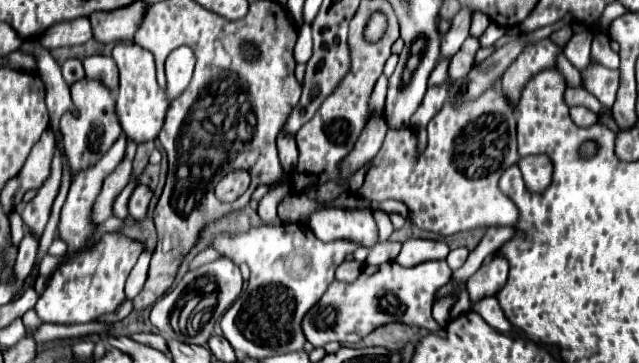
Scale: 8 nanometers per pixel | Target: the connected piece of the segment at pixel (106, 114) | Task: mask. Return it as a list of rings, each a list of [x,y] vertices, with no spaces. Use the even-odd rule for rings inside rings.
[[[84,77],[70,87],[72,93],[72,109],[66,111],[60,119],[60,131],[64,135],[66,155],[72,173],[92,167],[102,159],[102,155],[114,145],[114,141],[122,135],[122,127],[116,115],[116,99],[114,95],[104,89],[104,85],[96,79]]]

